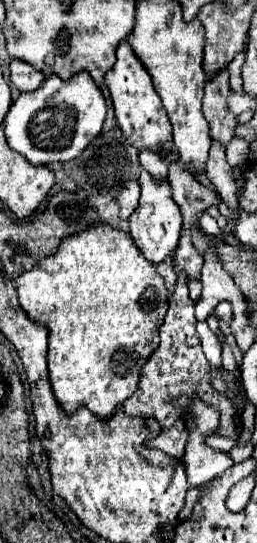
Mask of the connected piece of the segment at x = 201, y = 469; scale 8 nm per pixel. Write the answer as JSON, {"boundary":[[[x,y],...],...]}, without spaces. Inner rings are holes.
{"boundary":[[[193,437],[187,441],[183,463],[185,463],[187,481],[191,487],[199,487],[215,475],[221,475],[233,465],[233,459],[225,451],[217,451],[205,443],[207,437]]]}

